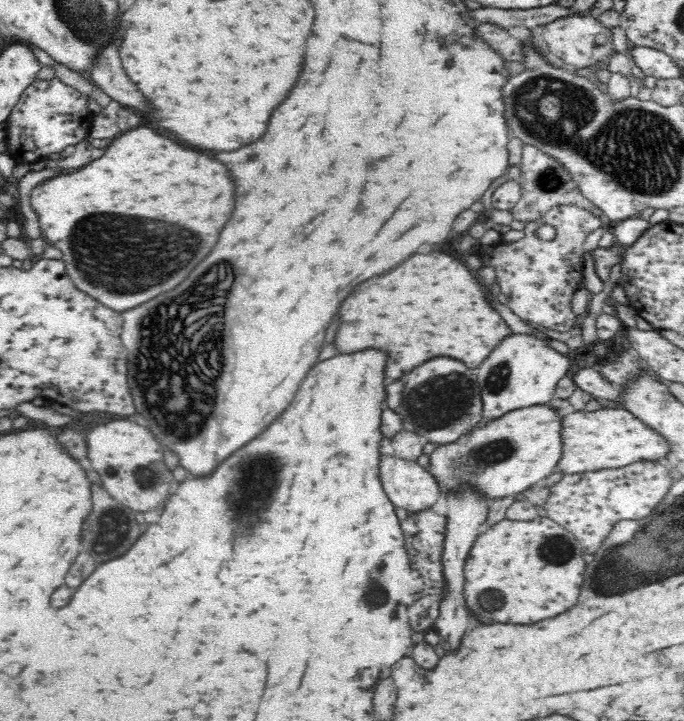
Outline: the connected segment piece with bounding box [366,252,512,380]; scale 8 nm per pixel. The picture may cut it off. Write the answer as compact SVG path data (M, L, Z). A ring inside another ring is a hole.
M442 252L416 254L416 256L408 258L406 262L402 262L398 268L394 268L392 272L388 272L388 274L384 274L384 276L378 276L378 278L372 278L372 280L368 280L368 288L366 288L366 290L370 292L370 290L372 290L370 286L372 286L372 284L376 286L378 282L392 284L392 288L396 288L396 290L402 290L402 294L406 296L406 302L404 302L404 304L406 304L406 306L404 306L404 308L406 308L406 312L404 312L404 310L400 310L400 312L402 312L402 314L400 314L400 316L402 316L402 320L400 320L400 322L404 322L404 324L396 326L396 330L390 330L388 334L384 334L384 338L380 338L380 340L378 340L378 338L372 338L372 342L370 342L370 344L398 344L398 342L402 340L402 336L406 338L406 348L410 348L410 350L402 350L402 356L398 356L398 358L390 358L390 360L388 360L388 364L386 364L386 370L384 370L384 374L386 374L390 380L400 380L400 378L402 378L404 374L408 374L408 372L410 372L414 366L418 366L418 364L422 364L422 362L426 362L426 360L430 360L432 356L450 356L450 358L462 360L462 362L464 362L468 368L477 369L481 362L486 360L486 356L490 354L490 350L492 350L492 348L494 348L494 346L496 346L496 344L498 344L502 338L506 338L506 336L510 336L510 334L512 334L512 332L510 332L510 328L506 326L506 322L500 318L500 314L498 314L494 308L490 308L490 304L486 302L486 294L484 294L484 290L480 288L480 284L476 282L476 278L470 274L470 270L468 270L466 266L462 266L460 262L456 262L456 258L452 258L452 256L448 256L448 254L442 254ZM414 350L422 350L422 362L414 362Z

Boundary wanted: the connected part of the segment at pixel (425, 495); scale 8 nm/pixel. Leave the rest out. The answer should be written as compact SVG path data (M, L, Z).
M382 455L379 466L383 489L395 508L418 512L438 502L441 492L435 476L415 460Z

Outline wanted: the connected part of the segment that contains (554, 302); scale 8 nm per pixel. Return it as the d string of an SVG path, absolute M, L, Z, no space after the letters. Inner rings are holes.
M554 206L539 218L537 221L529 222L527 231L524 237L515 242L499 242L496 245L491 245L488 248L480 247L476 252L466 252L464 258L468 258L470 254L482 258L482 262L486 266L492 266L496 272L496 282L502 288L502 292L510 298L510 306L512 312L517 314L522 321L532 322L546 329L551 329L558 332L568 332L574 328L576 318L572 312L570 302L574 292L583 286L582 266L584 266L583 258L584 252L582 246L586 236L590 232L594 232L597 228L604 227L599 217L594 216L590 211L578 208L577 206ZM541 224L550 224L556 230L555 239L551 241L544 241L536 236L536 229Z

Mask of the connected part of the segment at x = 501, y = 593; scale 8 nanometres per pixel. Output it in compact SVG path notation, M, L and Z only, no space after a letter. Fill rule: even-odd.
M536 516L532 520L528 521L513 521L510 519L500 520L496 522L492 528L484 528L484 534L474 542L468 558L466 558L466 564L464 566L464 598L467 603L467 607L474 615L478 614L480 622L484 624L492 624L492 622L510 622L510 624L532 624L532 622L540 622L544 618L552 618L552 616L558 616L562 612L566 612L568 608L572 608L576 602L578 602L578 594L580 594L580 588L582 588L582 582L584 582L584 568L587 563L584 561L583 548L578 539L563 526L560 526L555 520L548 517Z

